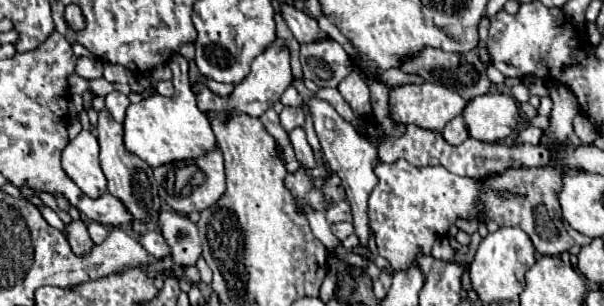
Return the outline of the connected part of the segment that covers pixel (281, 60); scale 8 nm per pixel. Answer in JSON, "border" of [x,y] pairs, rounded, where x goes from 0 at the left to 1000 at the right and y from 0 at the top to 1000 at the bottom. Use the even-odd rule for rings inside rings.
{"border":[[[459,121],[429,186],[422,186],[422,199],[416,206],[416,239],[396,278],[389,278],[389,297],[382,304],[379,324],[366,324],[359,310],[353,310],[333,271],[320,278],[320,304],[326,310],[326,350],[336,369],[339,363],[379,363],[379,356],[392,356],[392,363],[402,363],[402,369],[409,369],[416,382],[429,382],[429,376],[439,369],[439,356],[452,350],[452,337],[462,330],[462,317],[482,278],[482,265],[485,265],[485,245],[482,245],[482,160],[475,154],[472,127]]]}

